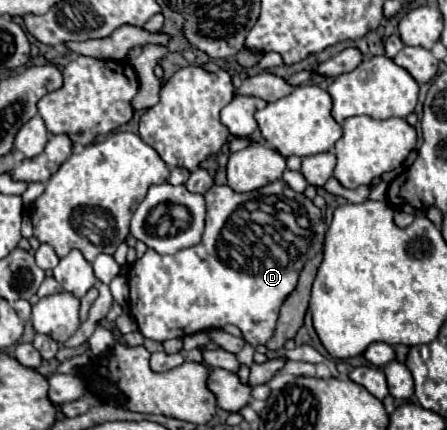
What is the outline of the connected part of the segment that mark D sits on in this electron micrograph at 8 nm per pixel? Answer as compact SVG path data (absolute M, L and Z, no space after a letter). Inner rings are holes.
M282 179L250 193L236 193L228 185L212 185L204 197L208 209L206 229L198 245L174 255L160 255L154 249L146 249L146 253L130 265L126 277L130 287L130 313L136 319L140 333L154 341L186 337L232 323L242 331L250 345L264 345L274 335L284 299L296 289L300 269L322 249L326 225L320 209L306 195L292 191ZM280 227L292 231L294 239L290 243L282 239Z

